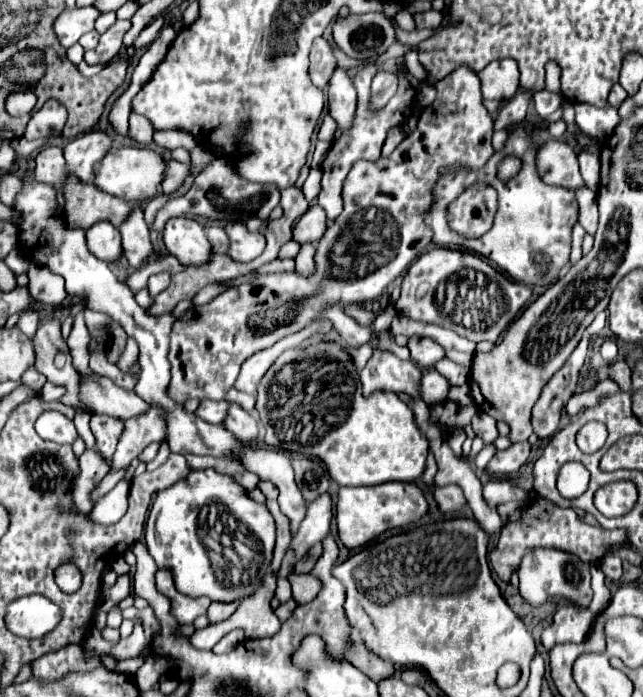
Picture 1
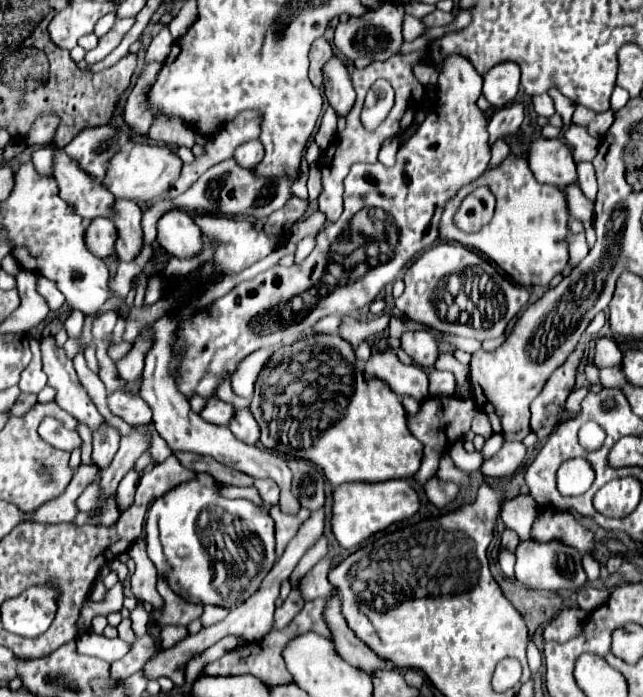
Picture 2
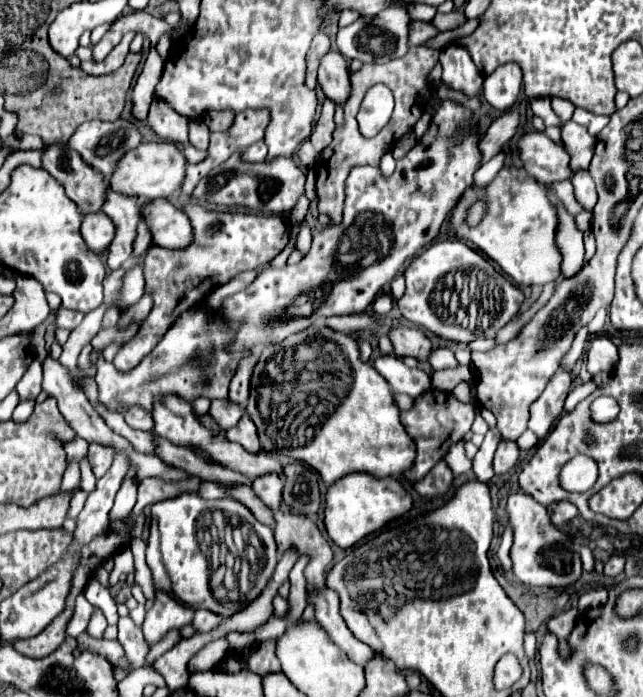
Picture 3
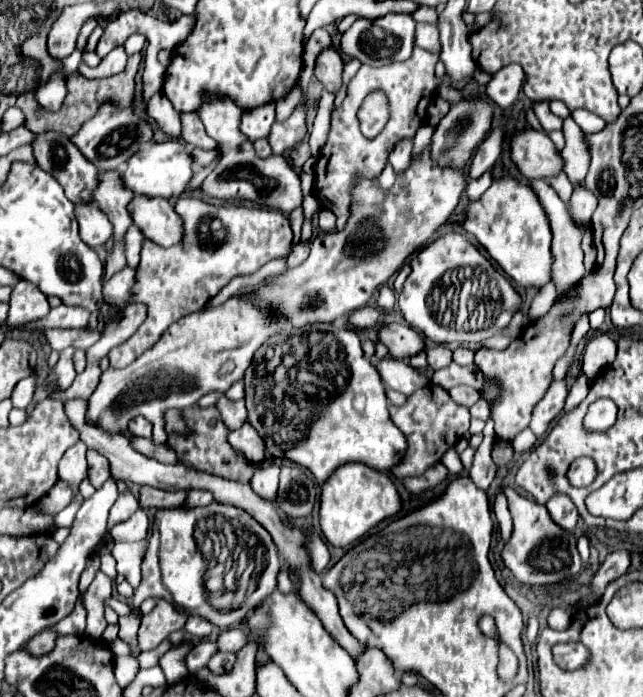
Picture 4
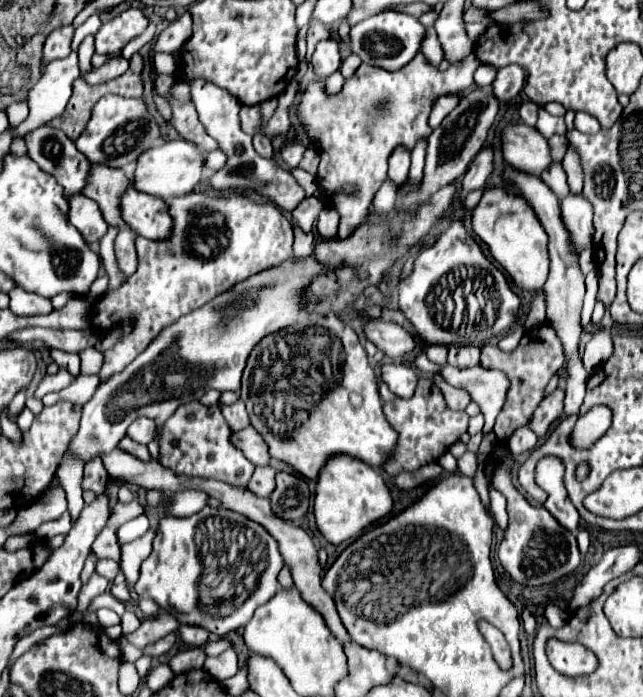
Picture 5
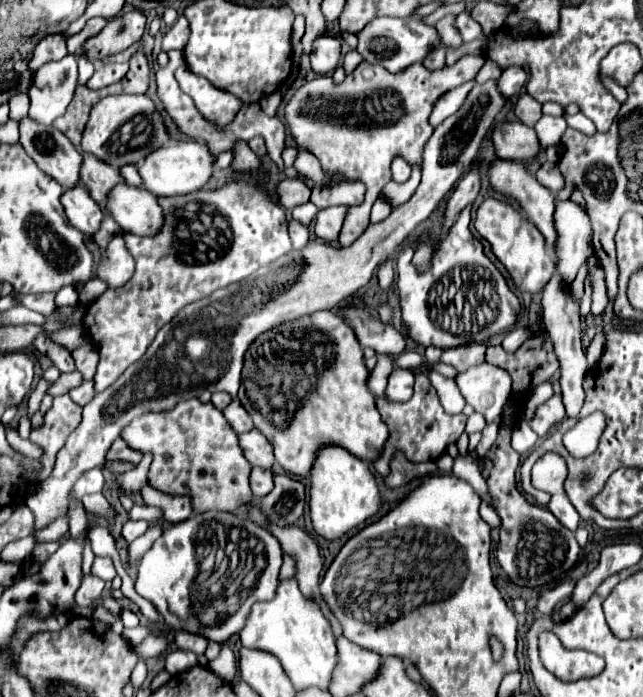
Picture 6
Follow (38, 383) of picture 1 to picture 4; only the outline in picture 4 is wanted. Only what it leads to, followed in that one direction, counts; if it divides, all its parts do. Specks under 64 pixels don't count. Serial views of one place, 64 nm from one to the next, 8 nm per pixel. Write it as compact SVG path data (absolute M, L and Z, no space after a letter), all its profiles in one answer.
M36 376L24 378L24 382L20 380L20 384L12 392L12 404L14 404L14 408L26 408L30 404L30 400L32 400L34 390L36 390Z

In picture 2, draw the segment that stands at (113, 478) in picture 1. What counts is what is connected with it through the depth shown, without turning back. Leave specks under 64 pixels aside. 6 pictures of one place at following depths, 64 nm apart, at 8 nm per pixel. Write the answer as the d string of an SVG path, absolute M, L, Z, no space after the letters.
M92 483L89 485L84 492L82 492L82 496L78 498L78 510L80 512L88 512L96 507L98 503L98 498L100 498L100 487L98 483Z

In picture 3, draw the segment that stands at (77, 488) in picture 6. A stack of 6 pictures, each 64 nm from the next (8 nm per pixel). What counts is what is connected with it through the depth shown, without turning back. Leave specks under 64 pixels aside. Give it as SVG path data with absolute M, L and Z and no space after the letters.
M94 444L90 446L90 450L88 450L88 462L92 464L92 472L94 472L96 478L102 478L108 472L108 468L112 466L112 460L114 460L112 450L100 448L100 446L94 446Z

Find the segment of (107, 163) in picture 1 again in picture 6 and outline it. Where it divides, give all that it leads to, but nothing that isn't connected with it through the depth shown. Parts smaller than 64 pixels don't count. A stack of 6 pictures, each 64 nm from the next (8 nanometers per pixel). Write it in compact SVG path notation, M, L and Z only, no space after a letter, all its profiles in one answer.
M196 140L172 142L164 148L152 152L140 164L140 176L144 180L144 188L156 196L174 196L174 194L190 194L200 190L214 172L214 156L210 154L208 144Z

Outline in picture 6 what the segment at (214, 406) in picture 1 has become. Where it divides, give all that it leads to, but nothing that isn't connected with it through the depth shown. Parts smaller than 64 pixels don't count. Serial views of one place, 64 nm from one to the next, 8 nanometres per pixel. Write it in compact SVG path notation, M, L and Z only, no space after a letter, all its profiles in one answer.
M236 398L236 400L232 400L232 402L230 402L222 412L224 412L226 420L230 422L230 426L232 426L238 434L250 432L250 430L254 428L252 418L250 418L250 416L248 416L248 412L242 408L242 404L238 402L238 398Z

